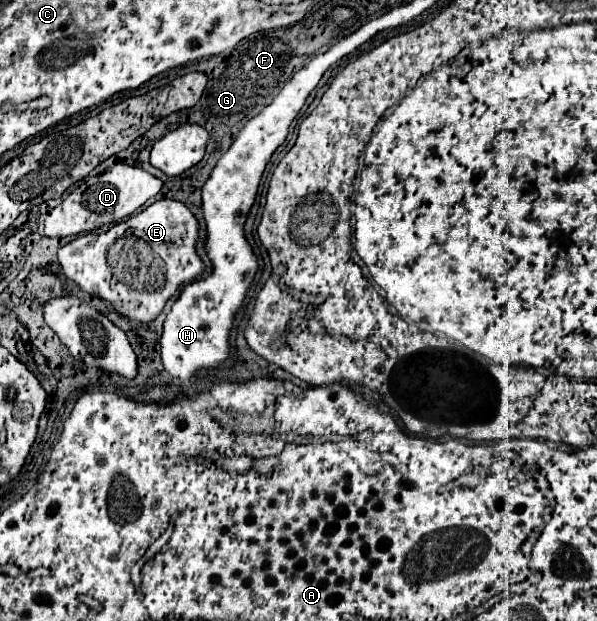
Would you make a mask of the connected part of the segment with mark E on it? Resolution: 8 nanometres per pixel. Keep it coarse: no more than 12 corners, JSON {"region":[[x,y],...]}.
{"region":[[159,199],[57,255],[65,277],[151,325],[203,277],[197,217]]}

